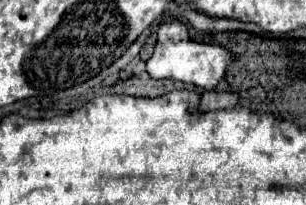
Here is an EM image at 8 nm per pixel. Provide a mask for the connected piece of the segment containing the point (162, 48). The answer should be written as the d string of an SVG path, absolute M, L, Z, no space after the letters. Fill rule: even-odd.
M171 20L161 24L157 32L157 48L153 56L147 60L147 72L155 80L181 80L187 84L195 84L203 90L215 90L216 86L225 78L229 64L233 64L233 52L221 44L201 44L189 38L185 32L185 24L179 20Z

